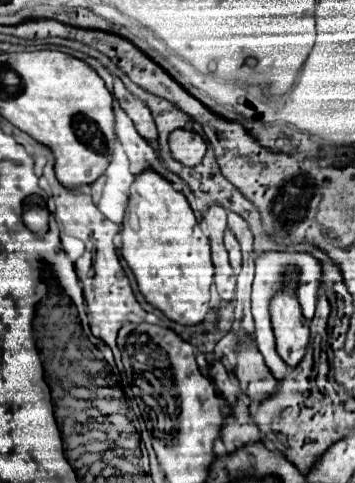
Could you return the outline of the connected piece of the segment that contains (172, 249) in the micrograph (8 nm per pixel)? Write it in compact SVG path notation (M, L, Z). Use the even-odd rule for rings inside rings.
M155 169L135 175L125 219L121 223L121 255L131 267L139 291L171 321L195 325L207 317L209 285L213 283L213 263L209 241L203 235L185 195L161 177Z

